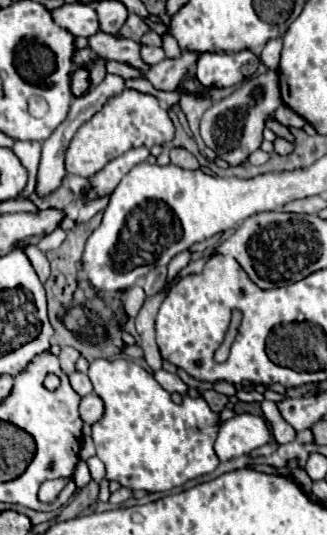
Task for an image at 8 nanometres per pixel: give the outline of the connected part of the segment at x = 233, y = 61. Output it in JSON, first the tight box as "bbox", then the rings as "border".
{"bbox":[196,50,260,88],"border":[[[250,50],[232,52],[232,54],[206,52],[198,58],[196,80],[204,88],[234,86],[252,76],[258,64],[260,64],[258,56],[254,56]]]}

